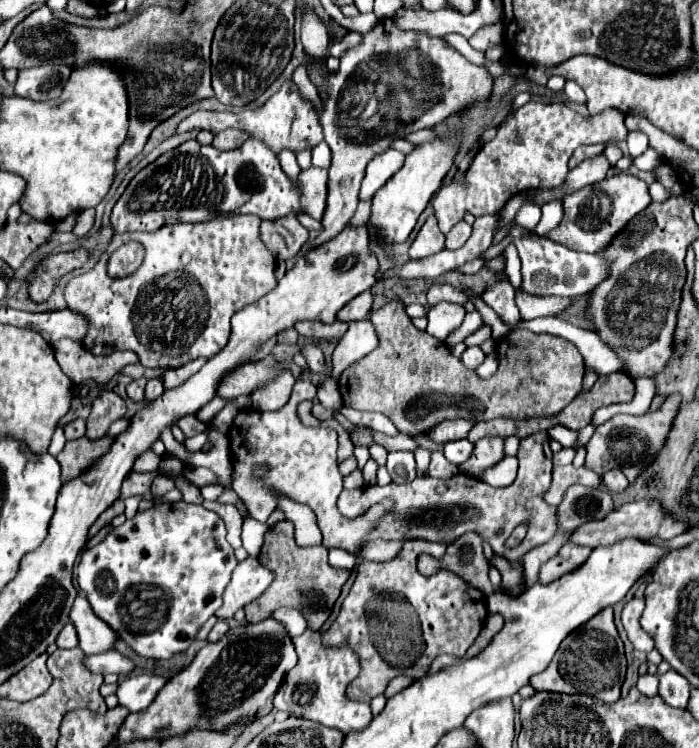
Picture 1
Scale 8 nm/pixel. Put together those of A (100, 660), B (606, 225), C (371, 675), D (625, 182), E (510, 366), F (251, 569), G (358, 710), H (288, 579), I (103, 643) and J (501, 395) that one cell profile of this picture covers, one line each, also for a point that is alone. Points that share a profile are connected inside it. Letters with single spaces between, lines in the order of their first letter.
A
B D
C
E J
F
G
H
I

